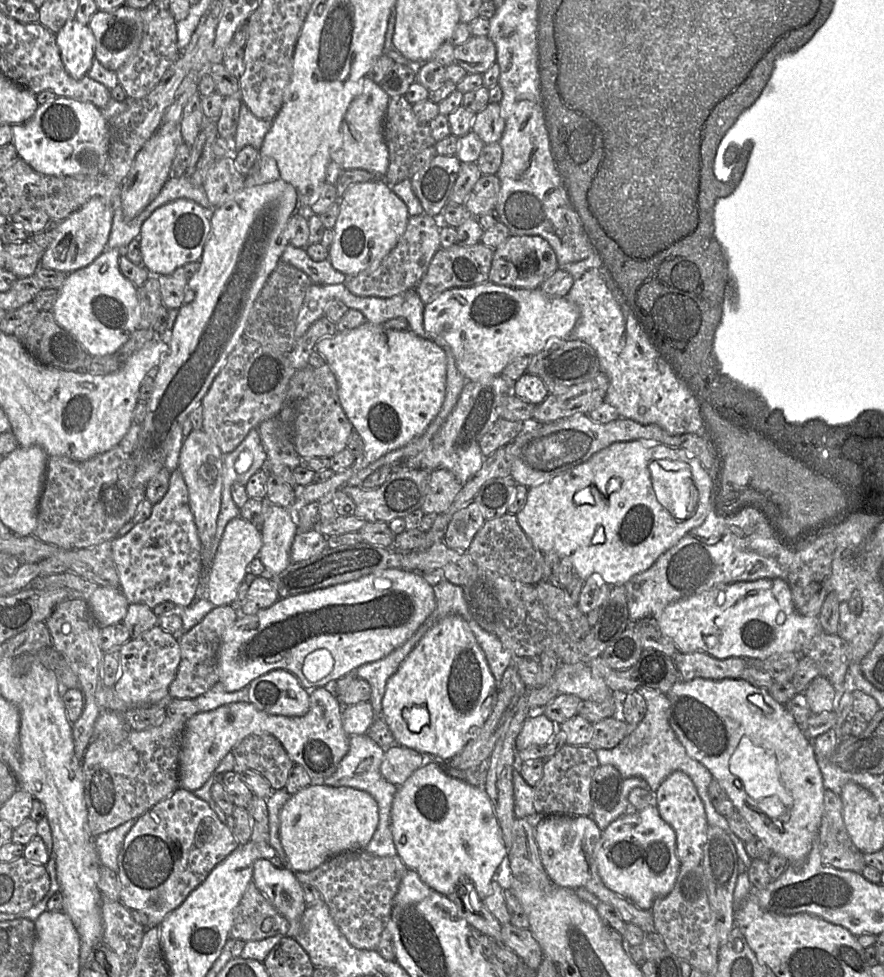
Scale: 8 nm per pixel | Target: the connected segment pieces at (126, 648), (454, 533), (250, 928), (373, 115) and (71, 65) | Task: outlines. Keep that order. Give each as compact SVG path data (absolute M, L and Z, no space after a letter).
M159 626L130 639L119 648L120 672L113 689L130 705L153 705L169 694L169 686L176 677L180 663L178 635L172 635Z
M472 501L453 514L443 542L457 552L467 553L474 537L486 521L480 507Z
M251 881L236 908L229 932L234 940L259 941L272 936L288 934L289 922Z
M366 77L362 92L350 104L341 125L342 147L331 147L331 160L344 170L364 169L375 175L385 176L389 166L389 151L384 139L384 120L390 97L382 88Z
M77 19L67 21L56 33L56 43L67 73L75 79L87 75L95 58L96 45L89 26Z

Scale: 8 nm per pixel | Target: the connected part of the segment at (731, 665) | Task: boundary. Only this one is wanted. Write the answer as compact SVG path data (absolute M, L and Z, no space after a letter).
M703 652L678 653L673 659L681 680L695 678L722 680L739 679L747 664L743 658L717 659Z

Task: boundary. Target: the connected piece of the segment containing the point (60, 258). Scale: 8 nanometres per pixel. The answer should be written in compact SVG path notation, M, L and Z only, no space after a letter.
M93 197L77 211L61 220L55 237L45 250L41 266L71 273L91 264L107 248L114 207L103 198Z

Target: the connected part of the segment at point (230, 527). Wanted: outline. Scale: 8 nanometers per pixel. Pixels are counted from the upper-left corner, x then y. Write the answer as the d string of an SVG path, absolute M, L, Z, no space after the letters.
M240 515L227 523L208 572L206 597L213 605L230 605L233 602L238 587L248 572L248 565L258 557L261 547L261 531L255 525Z

